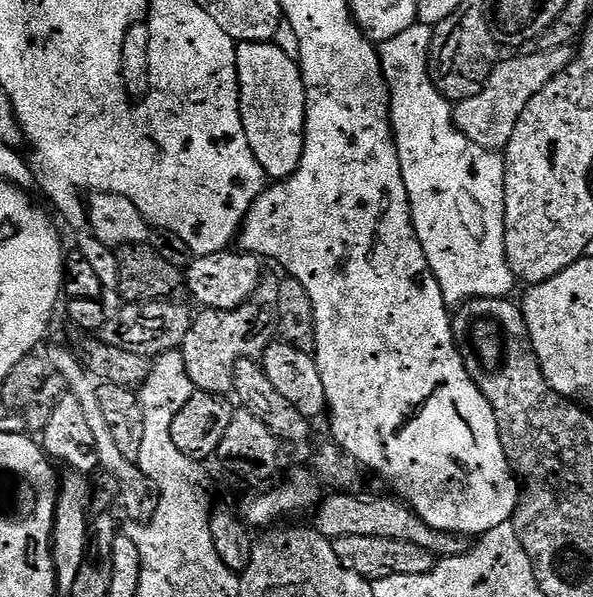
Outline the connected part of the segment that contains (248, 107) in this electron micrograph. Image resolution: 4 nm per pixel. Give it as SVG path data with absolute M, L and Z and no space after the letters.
M276 42L238 43L237 80L243 133L247 137L247 145L251 145L251 153L255 153L255 161L259 161L263 173L270 180L288 179L295 169L299 169L305 148L305 82L297 60L287 57Z

